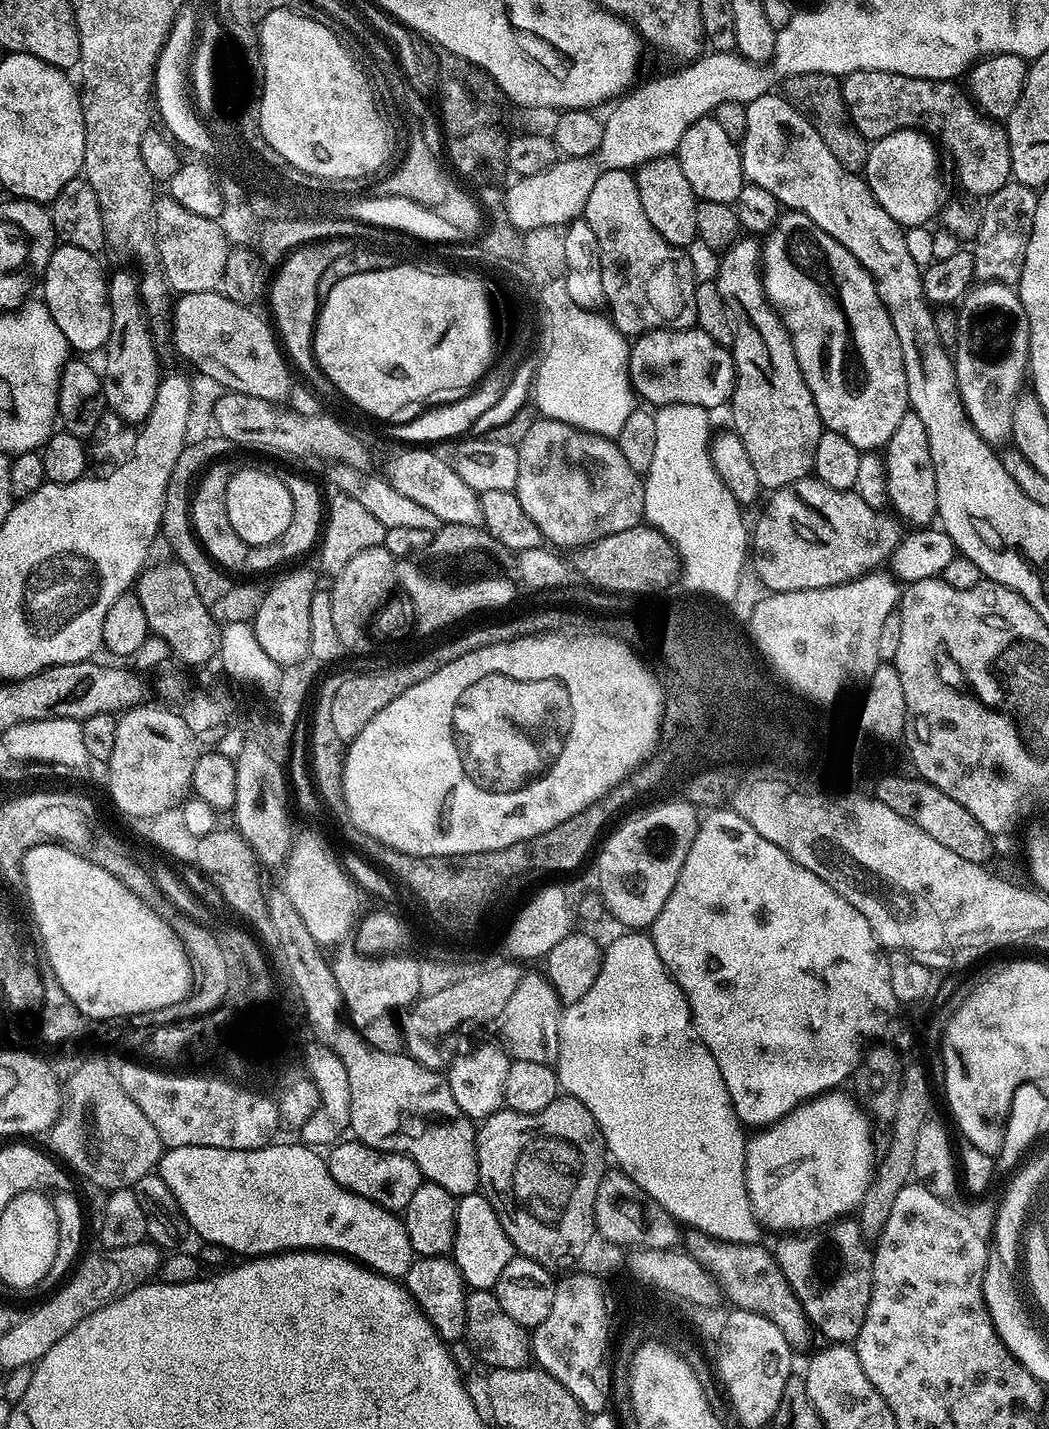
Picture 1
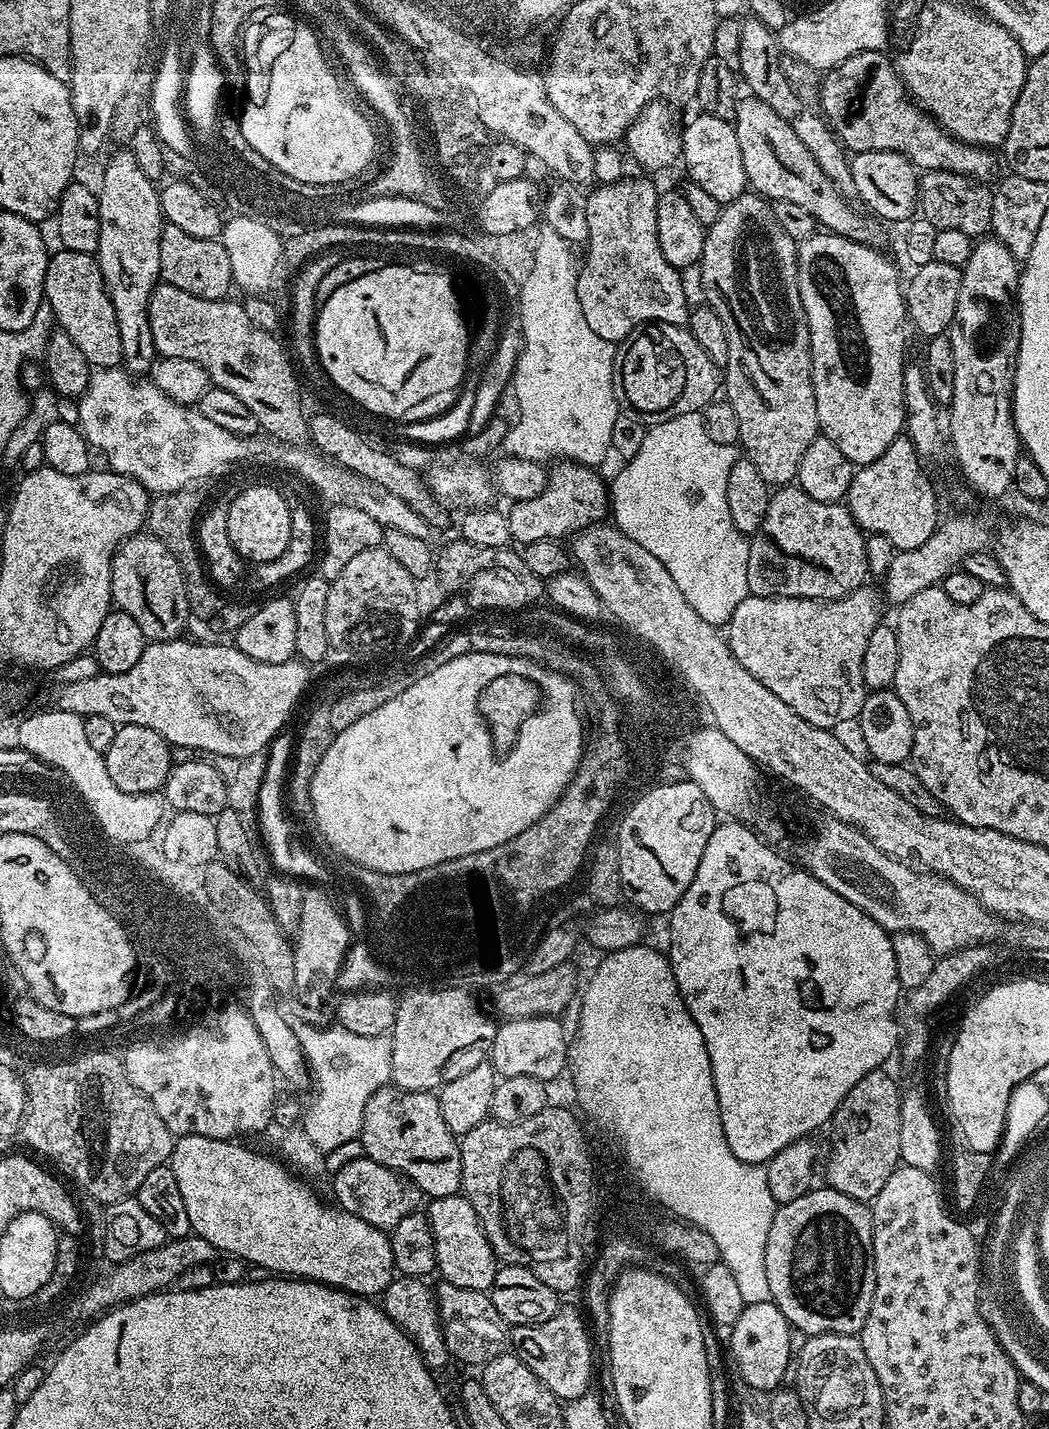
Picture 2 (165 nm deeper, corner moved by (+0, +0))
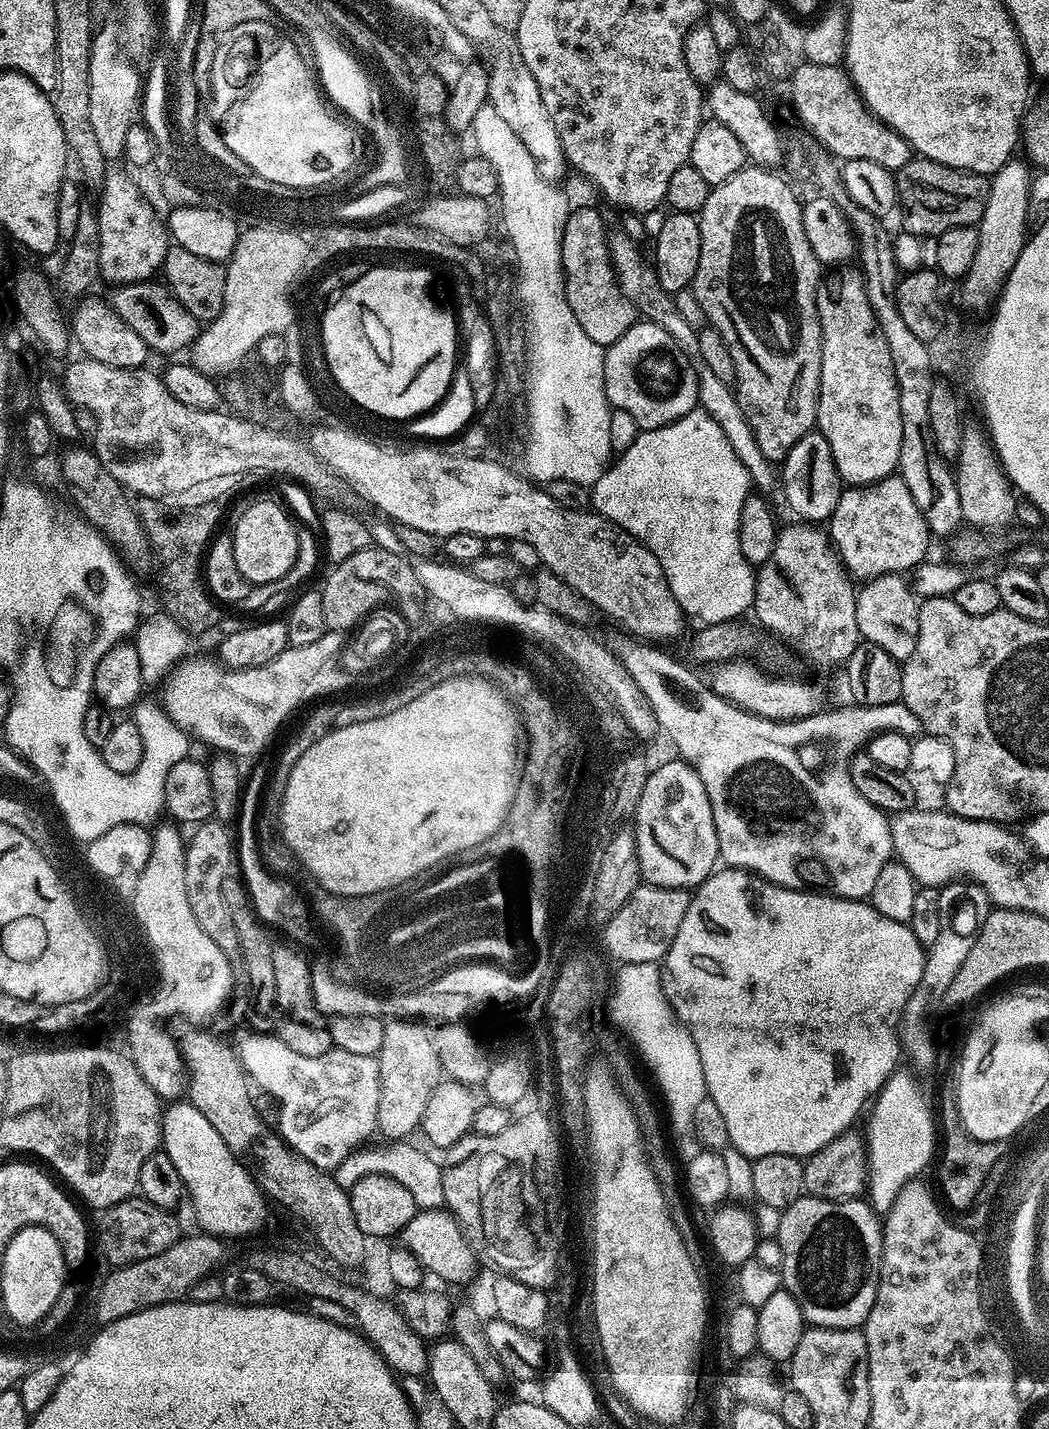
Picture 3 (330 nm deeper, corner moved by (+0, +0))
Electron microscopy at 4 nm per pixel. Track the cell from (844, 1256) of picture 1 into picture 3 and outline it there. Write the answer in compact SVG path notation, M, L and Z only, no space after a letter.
M801 1194L783 1209L780 1225L774 1229L776 1244L780 1247L778 1275L783 1291L798 1302L805 1321L818 1328L859 1329L874 1306L880 1281L880 1259L884 1249L882 1220L873 1212L871 1203L863 1199L823 1200L817 1196Z

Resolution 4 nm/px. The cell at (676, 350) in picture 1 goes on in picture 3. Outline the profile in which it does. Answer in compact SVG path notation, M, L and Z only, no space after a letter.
M637 322L618 338L618 342L607 345L604 353L604 389L608 395L608 403L612 408L626 410L626 414L634 417L641 430L661 428L680 420L687 412L693 411L698 404L698 382L694 366L688 361L688 355L681 350L662 330L662 326Z

